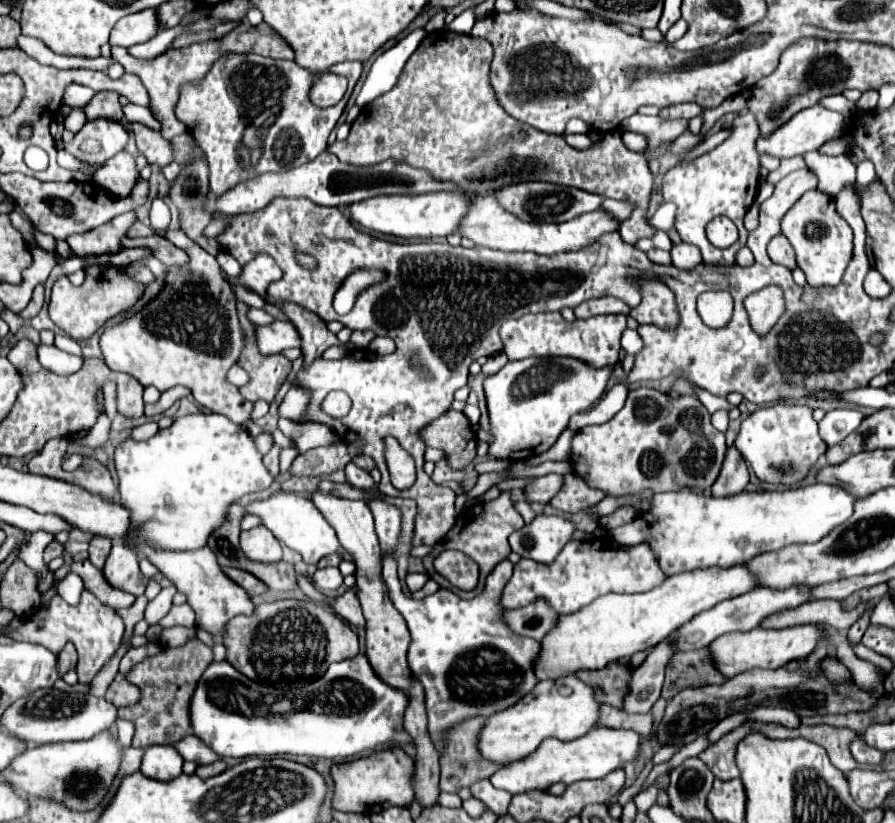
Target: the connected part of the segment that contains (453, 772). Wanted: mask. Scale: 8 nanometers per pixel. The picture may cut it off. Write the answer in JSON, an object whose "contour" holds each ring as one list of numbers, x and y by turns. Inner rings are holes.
{"contour":[[472,718,470,722,462,722,454,734,450,734,450,746,446,746,446,754,440,758,440,790,456,792,462,786,470,786,470,782,490,778,494,770,506,766,486,760,478,750,478,736,482,732,484,718]]}

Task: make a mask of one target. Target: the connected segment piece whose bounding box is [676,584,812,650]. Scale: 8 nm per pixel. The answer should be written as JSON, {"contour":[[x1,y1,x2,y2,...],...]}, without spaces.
{"contour":[[798,584,798,586,790,586,786,590,776,590,776,588,766,588,766,586,758,586,758,590,750,590,738,598,730,598,720,602,718,606,698,614,696,618,692,618,690,622,686,622,686,626,678,628,678,648,680,650,698,650,698,648,706,648,710,642,714,642,718,636,728,634,728,632,748,632,754,630,762,624,764,618,782,612,782,610,790,610,796,608,804,602,810,602,812,596,812,586,806,584]]}

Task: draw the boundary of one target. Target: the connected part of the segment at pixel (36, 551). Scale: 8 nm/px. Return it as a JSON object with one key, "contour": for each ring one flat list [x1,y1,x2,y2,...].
{"contour":[[44,530,32,532,30,538,26,538,26,542,20,546,18,558,26,562,30,568,36,568,36,570,42,568,42,552,52,540,54,540,54,534,50,532,44,532]]}

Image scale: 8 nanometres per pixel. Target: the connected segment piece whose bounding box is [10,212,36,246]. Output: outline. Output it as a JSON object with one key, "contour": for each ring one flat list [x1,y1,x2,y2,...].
{"contour":[[10,212,10,220,12,220,12,224,24,234,24,240,28,242,28,244,34,244,36,246,36,238,34,238,34,226,30,224,30,222,26,222,18,212]]}

